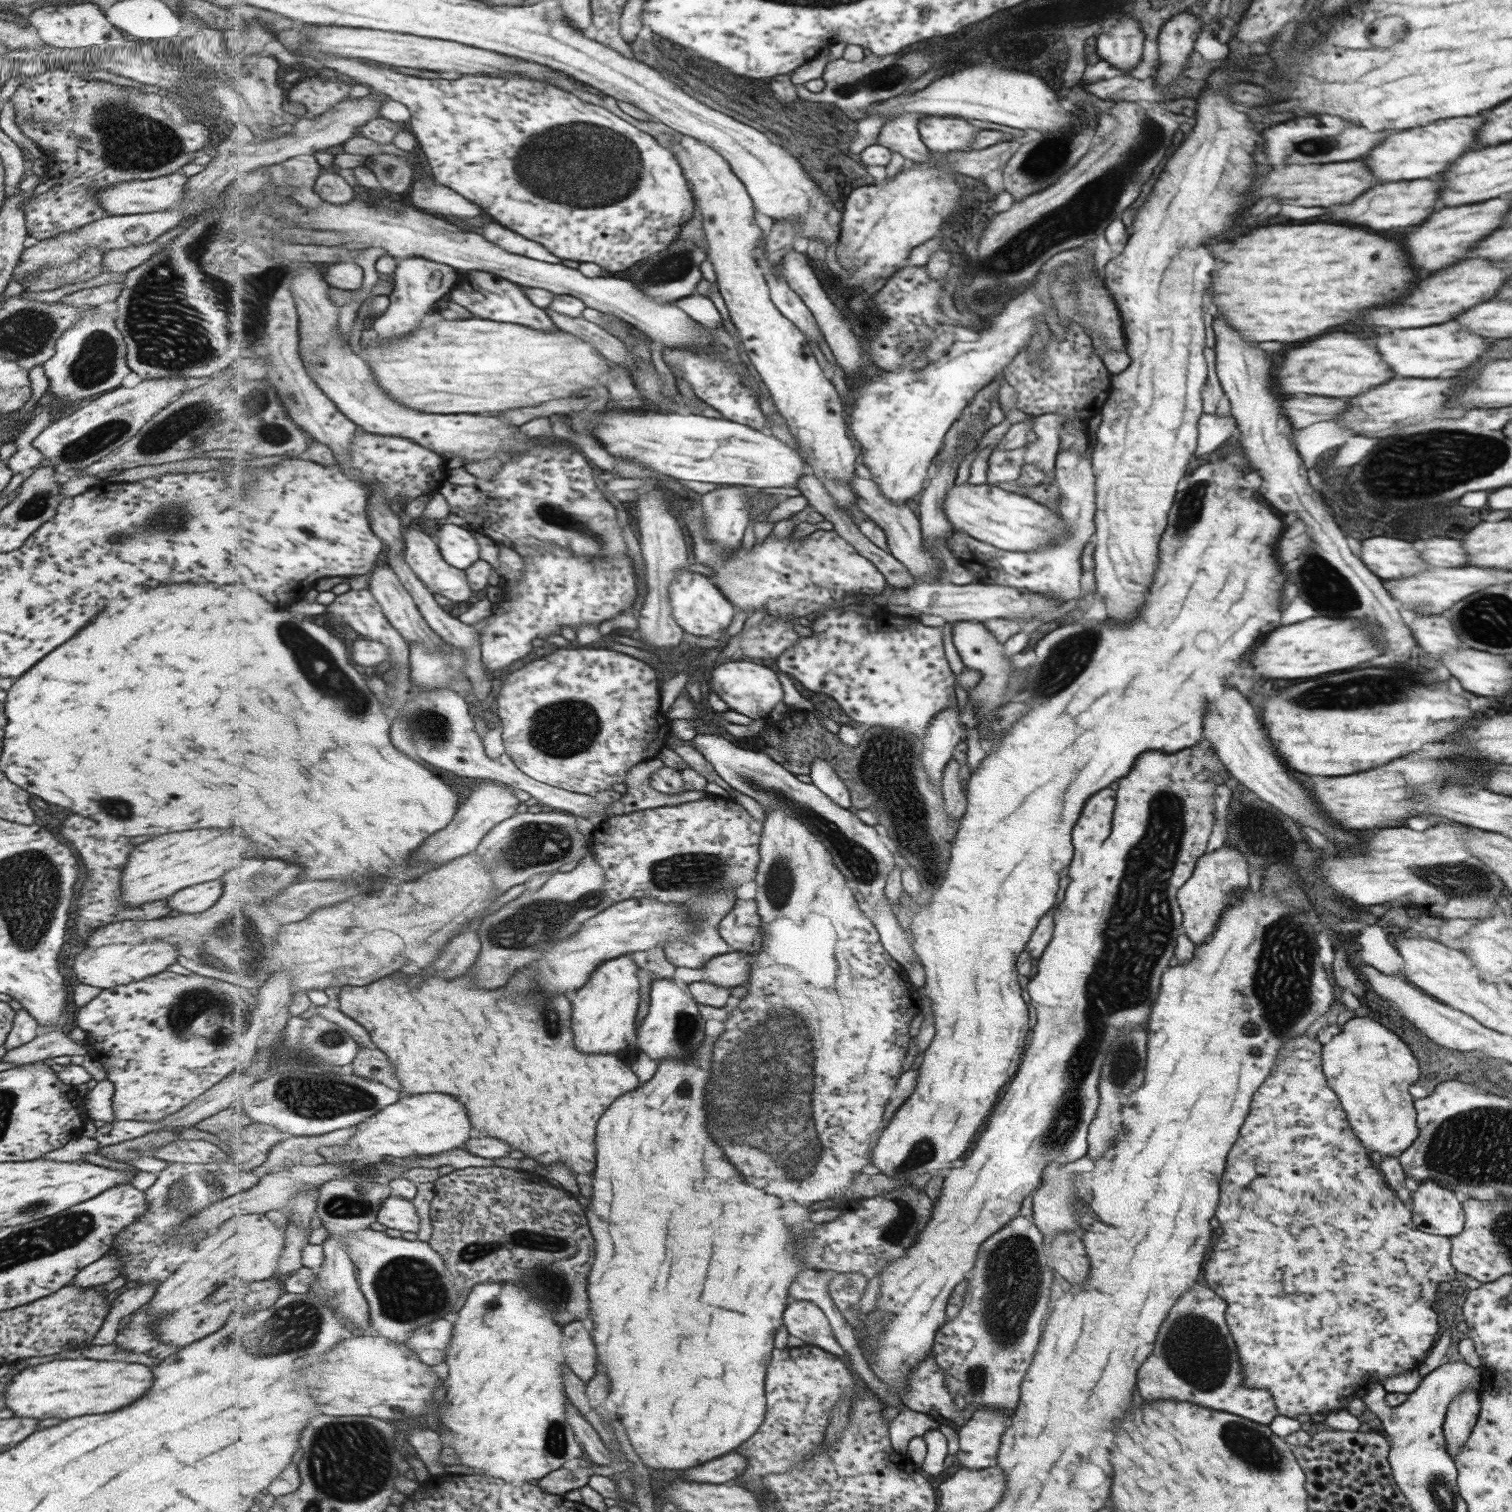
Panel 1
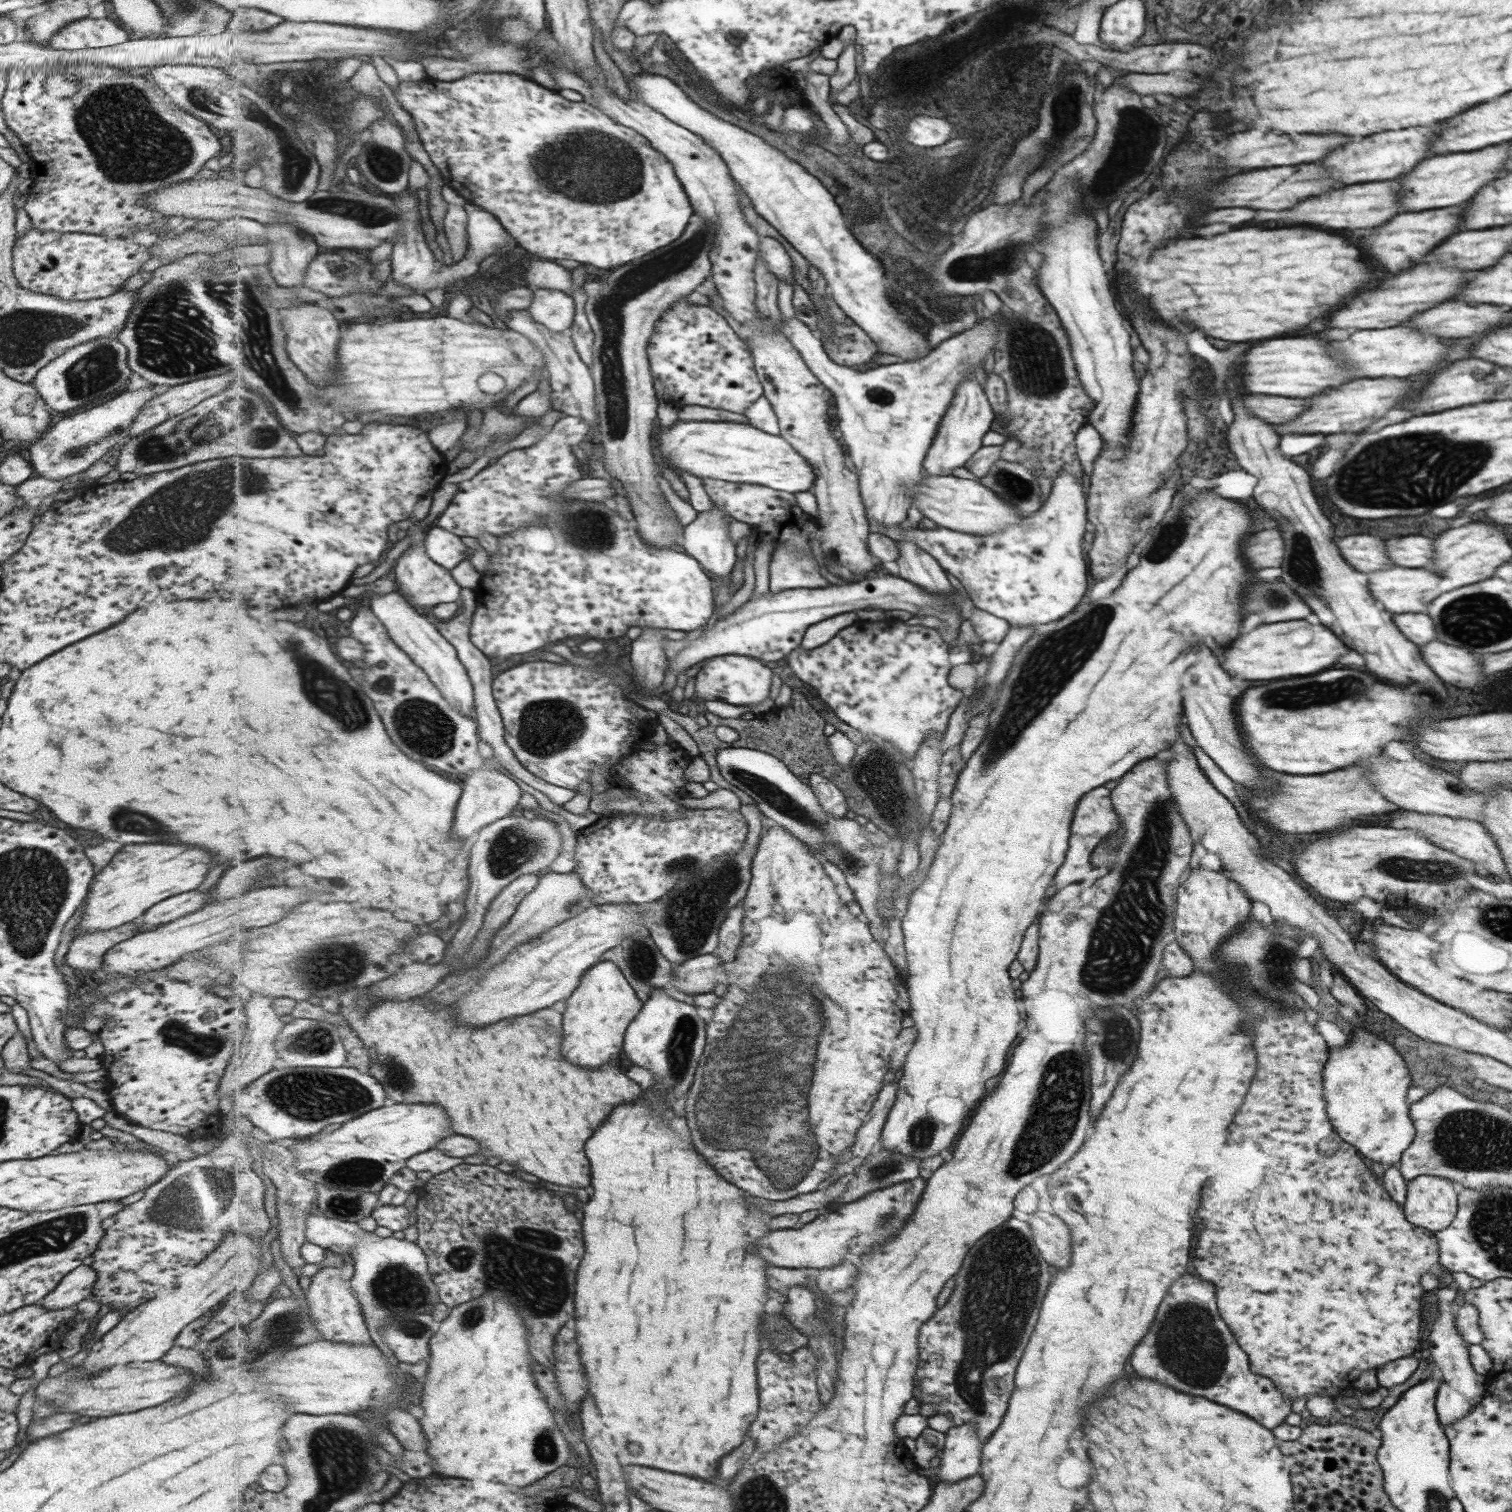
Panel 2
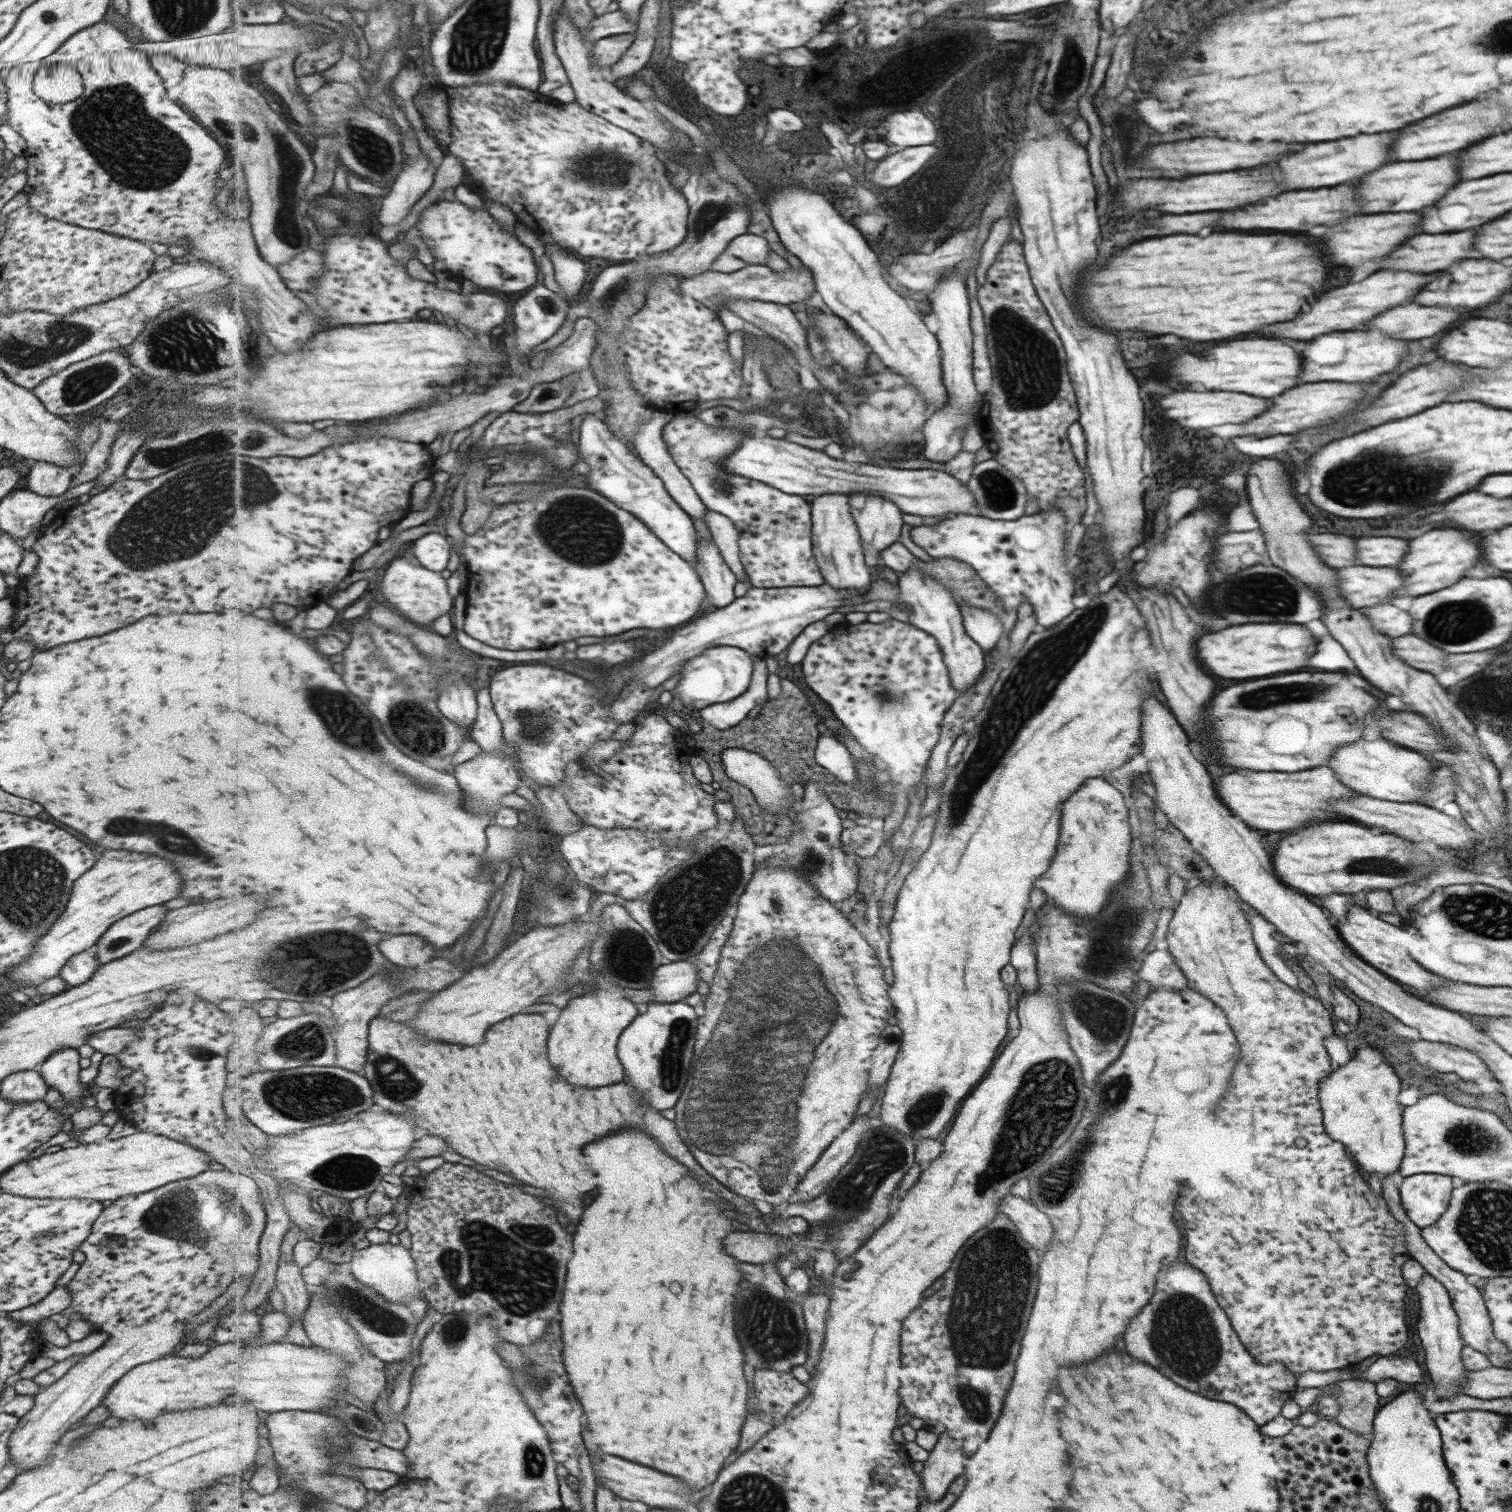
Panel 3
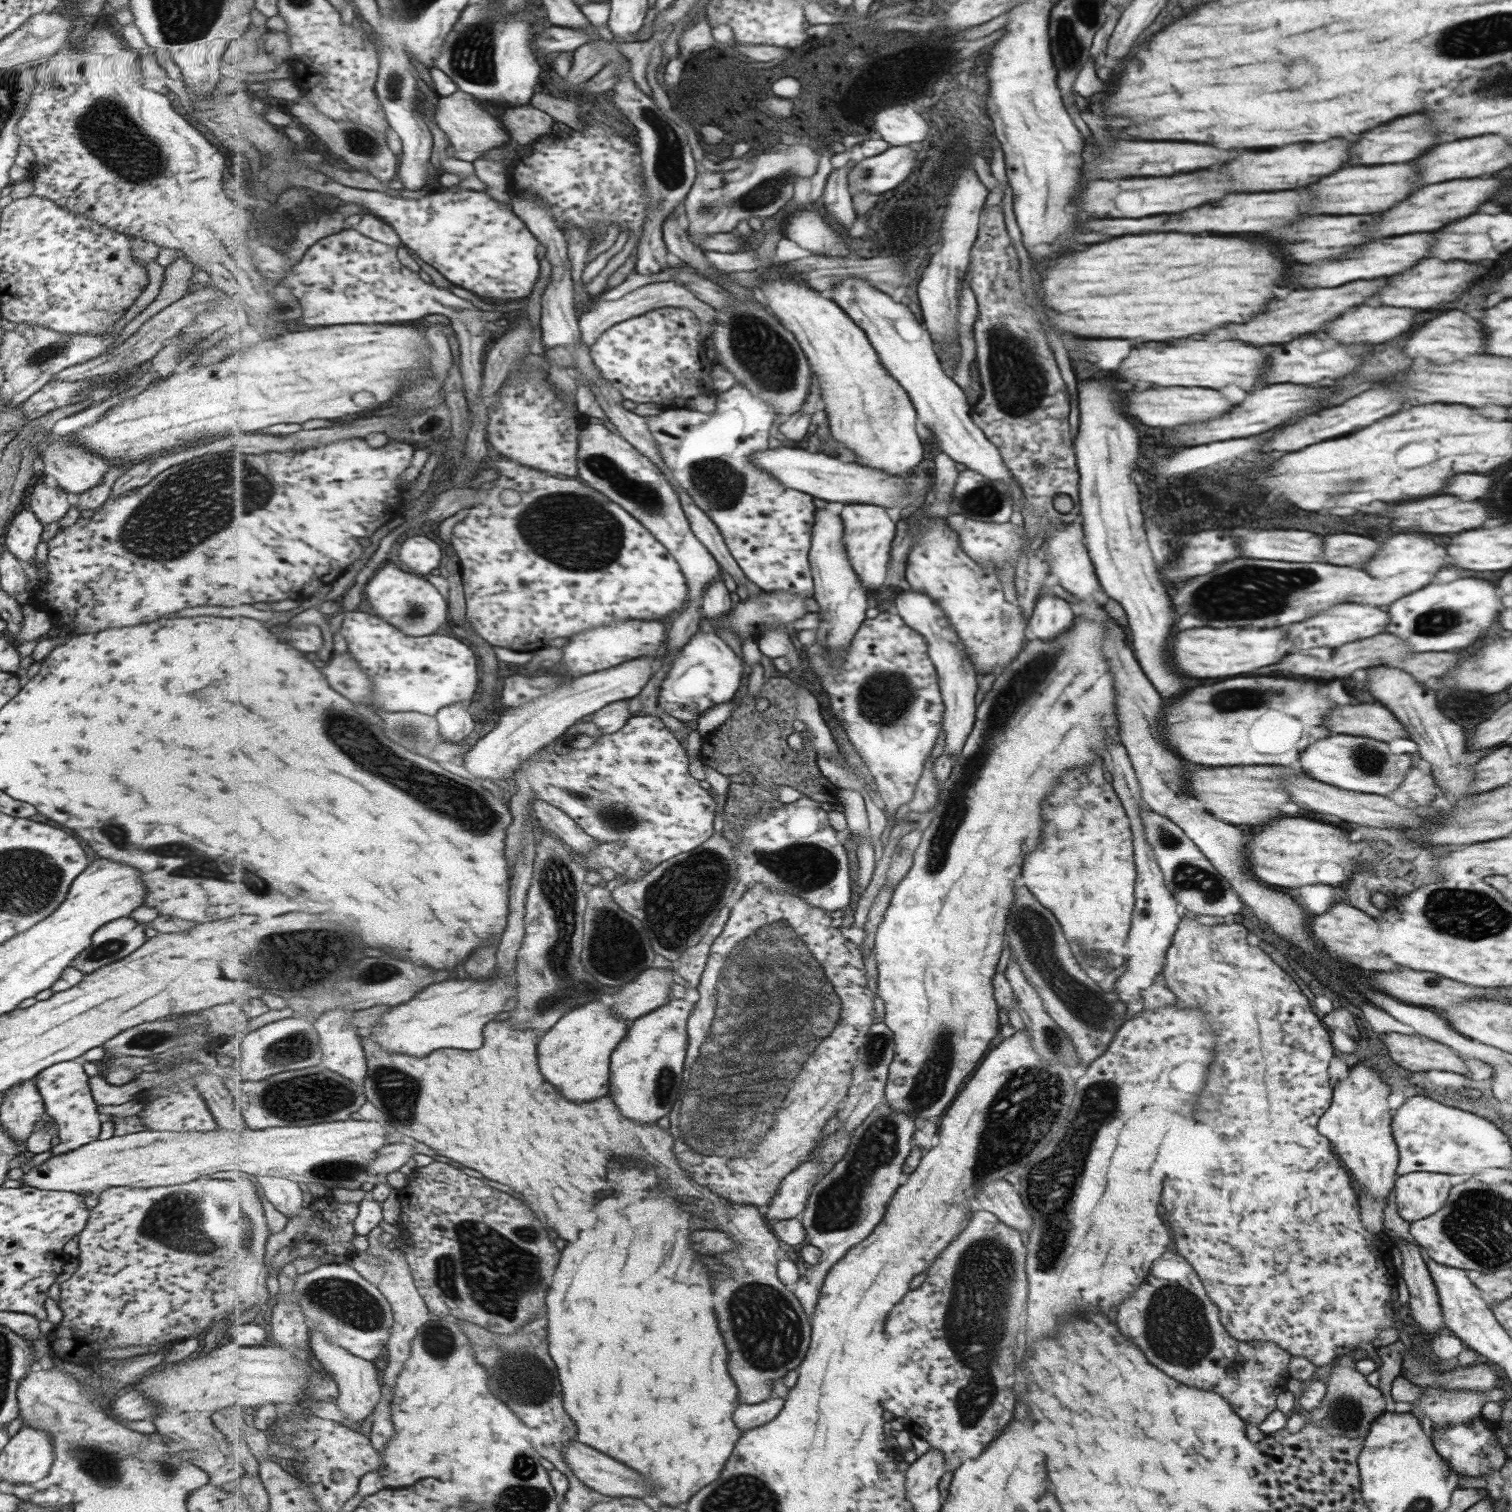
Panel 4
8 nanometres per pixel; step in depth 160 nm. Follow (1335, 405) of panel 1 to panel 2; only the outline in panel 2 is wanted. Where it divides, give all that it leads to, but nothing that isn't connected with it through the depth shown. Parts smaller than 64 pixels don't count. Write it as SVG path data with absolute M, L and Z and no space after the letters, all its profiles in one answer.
M1249 396L1249 408L1253 408L1253 412L1257 412L1257 416L1265 416L1265 420L1269 420L1269 424L1283 424L1287 420L1297 418L1303 410L1307 410L1307 400Z

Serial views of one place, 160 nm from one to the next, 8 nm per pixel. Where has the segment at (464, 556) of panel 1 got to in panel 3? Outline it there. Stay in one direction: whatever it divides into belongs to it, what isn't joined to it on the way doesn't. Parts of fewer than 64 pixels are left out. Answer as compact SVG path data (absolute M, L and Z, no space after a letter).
M432 532L412 542L414 558L428 569L443 572L451 560L451 542L447 535Z

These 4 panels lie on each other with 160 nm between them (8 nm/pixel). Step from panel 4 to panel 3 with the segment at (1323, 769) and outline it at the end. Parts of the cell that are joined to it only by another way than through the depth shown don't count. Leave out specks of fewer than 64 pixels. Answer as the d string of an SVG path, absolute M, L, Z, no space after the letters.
M1381 738L1373 742L1361 740L1361 744L1349 744L1349 748L1341 748L1337 756L1333 756L1333 764L1327 764L1359 794L1377 796L1379 800L1391 802L1422 802L1421 796L1430 787L1431 764L1417 752L1405 750L1405 747L1389 744Z

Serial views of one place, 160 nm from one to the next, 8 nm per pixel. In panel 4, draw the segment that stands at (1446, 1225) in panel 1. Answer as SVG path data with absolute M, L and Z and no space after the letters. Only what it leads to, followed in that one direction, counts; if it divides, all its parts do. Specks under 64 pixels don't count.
M1412 1172L1397 1175L1391 1197L1400 1218L1411 1223L1440 1211L1449 1188L1447 1174Z

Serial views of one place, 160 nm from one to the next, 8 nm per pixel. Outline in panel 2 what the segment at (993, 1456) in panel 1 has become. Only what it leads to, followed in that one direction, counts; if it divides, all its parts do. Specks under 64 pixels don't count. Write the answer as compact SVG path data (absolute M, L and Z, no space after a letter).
M966 1422L944 1433L941 1461L935 1476L937 1482L957 1482L980 1471L983 1442L974 1426L976 1424Z

